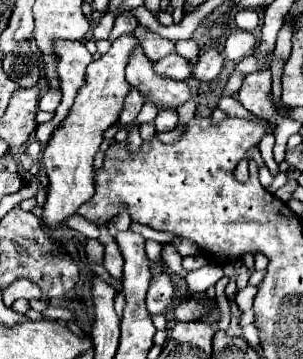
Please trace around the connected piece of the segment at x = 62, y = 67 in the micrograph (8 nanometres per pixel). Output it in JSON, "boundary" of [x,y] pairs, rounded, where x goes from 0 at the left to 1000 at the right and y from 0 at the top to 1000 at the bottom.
{"boundary":[[[182,111],[175,117],[175,145],[188,156],[188,212],[201,217],[208,279],[188,298],[175,331],[125,348],[119,357],[119,384],[145,404],[162,393],[182,357],[228,315],[254,265],[254,251],[274,240],[281,189],[307,173],[294,139],[267,117]]]}

